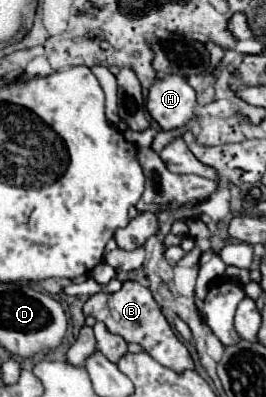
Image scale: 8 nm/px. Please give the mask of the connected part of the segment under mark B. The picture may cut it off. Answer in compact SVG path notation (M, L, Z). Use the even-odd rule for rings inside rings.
M126 281L118 293L100 291L92 295L84 303L84 315L94 317L96 321L102 321L110 333L120 335L126 343L142 345L152 359L156 359L164 367L170 367L176 373L194 369L194 359L190 357L188 349L180 343L180 339L174 335L170 323L166 321L158 303L154 301L150 289L140 285L138 281Z

